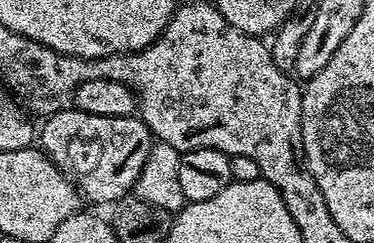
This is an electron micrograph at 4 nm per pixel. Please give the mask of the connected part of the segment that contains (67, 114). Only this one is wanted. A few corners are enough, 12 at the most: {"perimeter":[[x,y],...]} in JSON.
{"perimeter":[[60,110],[39,146],[86,199],[132,191],[155,139],[139,116]]}

